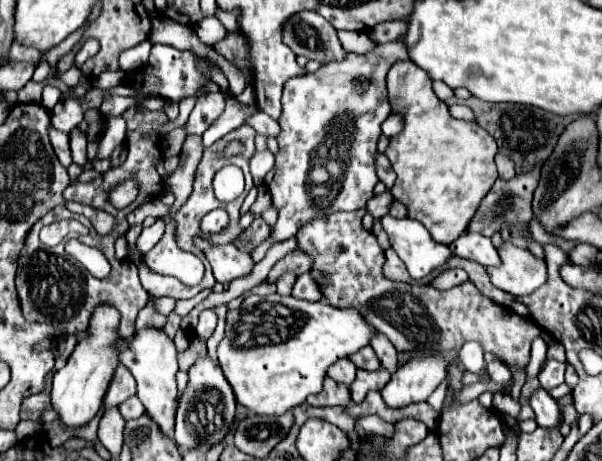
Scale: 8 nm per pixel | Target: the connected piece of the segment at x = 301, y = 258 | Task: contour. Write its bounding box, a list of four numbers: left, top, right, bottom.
[268,250,314,282]

